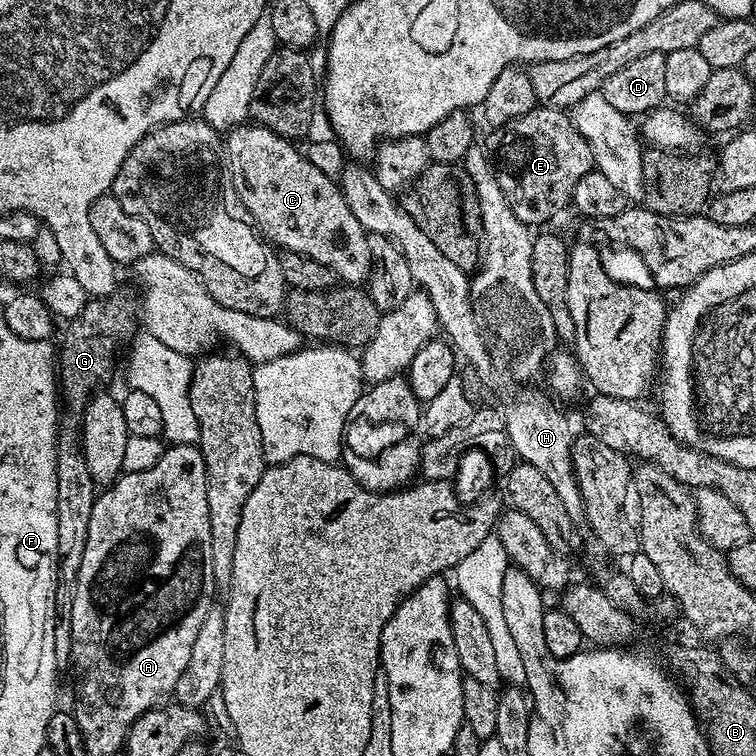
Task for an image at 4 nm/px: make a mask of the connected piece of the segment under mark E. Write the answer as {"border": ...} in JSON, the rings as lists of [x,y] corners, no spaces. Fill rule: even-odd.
{"border":[[[544,105],[536,107],[526,115],[516,117],[503,132],[496,156],[494,152],[494,167],[499,186],[502,187],[502,192],[518,220],[529,227],[537,227],[536,224],[550,221],[558,212],[569,207],[578,181],[595,169],[593,150],[574,126],[569,113]]]}

